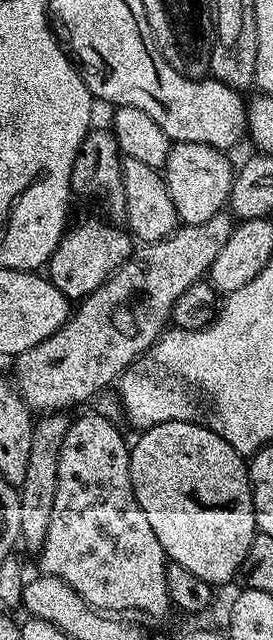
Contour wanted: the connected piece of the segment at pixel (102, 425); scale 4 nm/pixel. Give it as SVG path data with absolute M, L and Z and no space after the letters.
M95 413L82 415L79 419L75 418L71 422L68 433L64 437L64 445L60 449L60 469L58 470L58 484L56 485L56 501L52 505L52 525L48 525L46 543L42 550L37 552L37 570L44 575L60 577L60 581L72 585L72 589L76 589L76 593L80 593L80 597L84 597L84 601L88 601L88 605L98 608L99 611L107 613L139 611L142 615L151 615L152 618L158 619L166 610L171 610L172 607L168 593L168 582L165 581L166 566L168 564L166 550L160 545L156 533L152 533L152 525L148 525L148 517L144 517L144 509L140 509L140 505L136 501L132 489L132 477L130 476L128 439L126 443L125 437L116 428L118 427L113 422Z

